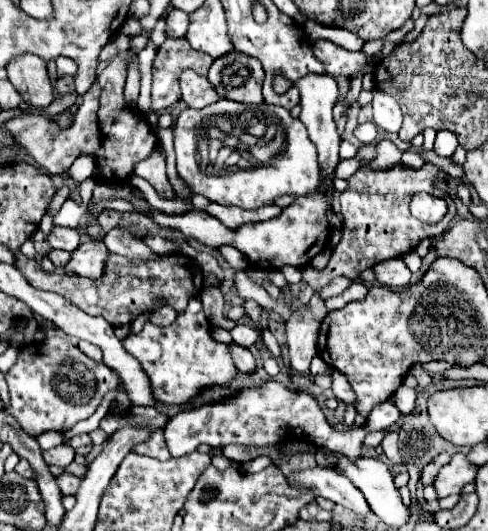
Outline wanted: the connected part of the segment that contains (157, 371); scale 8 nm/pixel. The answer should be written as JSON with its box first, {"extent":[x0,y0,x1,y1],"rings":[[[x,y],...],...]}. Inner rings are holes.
{"extent":[122,301,238,405],"rings":[[[190,301],[188,315],[178,315],[174,325],[152,329],[144,327],[144,335],[128,335],[122,341],[126,351],[130,351],[130,355],[134,355],[142,363],[152,381],[154,397],[158,397],[162,403],[186,405],[204,389],[230,387],[232,379],[238,375],[230,347],[218,343],[212,337],[210,325],[206,325],[206,321],[198,321],[198,307],[202,307],[198,301]]]}

